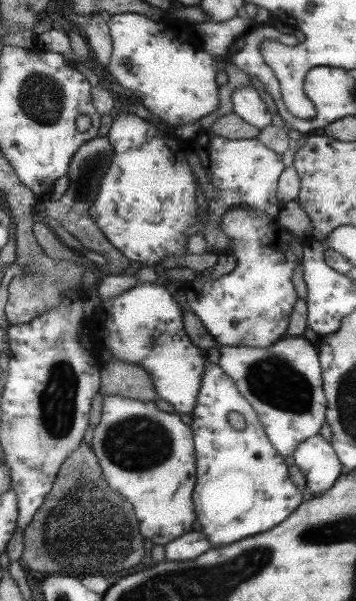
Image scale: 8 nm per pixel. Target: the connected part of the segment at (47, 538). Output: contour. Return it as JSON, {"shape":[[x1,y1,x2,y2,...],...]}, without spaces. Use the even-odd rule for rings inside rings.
{"shape":[[80,441,80,445,64,459,47,499,23,533,23,545,21,562,27,570,72,575,76,579,82,579,84,575,118,573,138,565,144,557,144,537,140,535,132,505,122,495,108,489,102,465,94,449,85,441]]}

